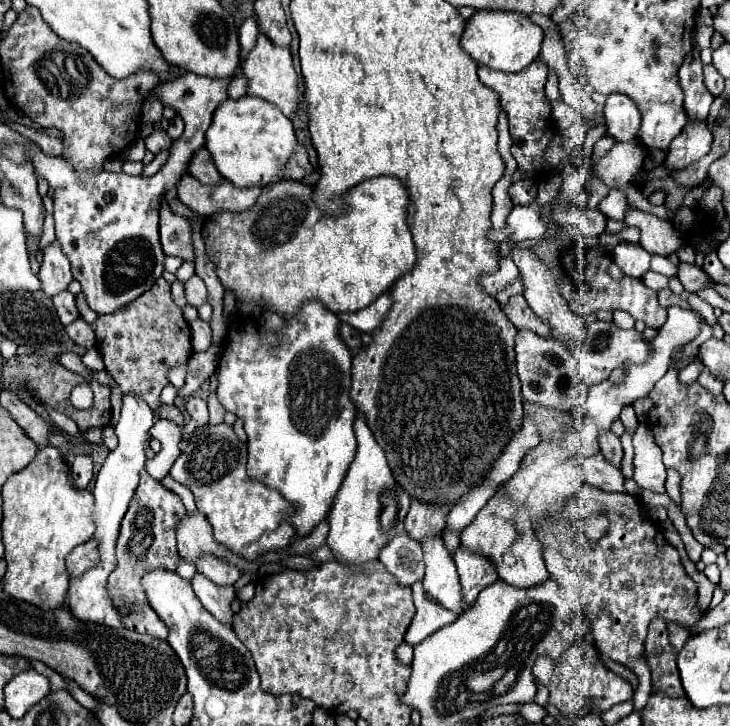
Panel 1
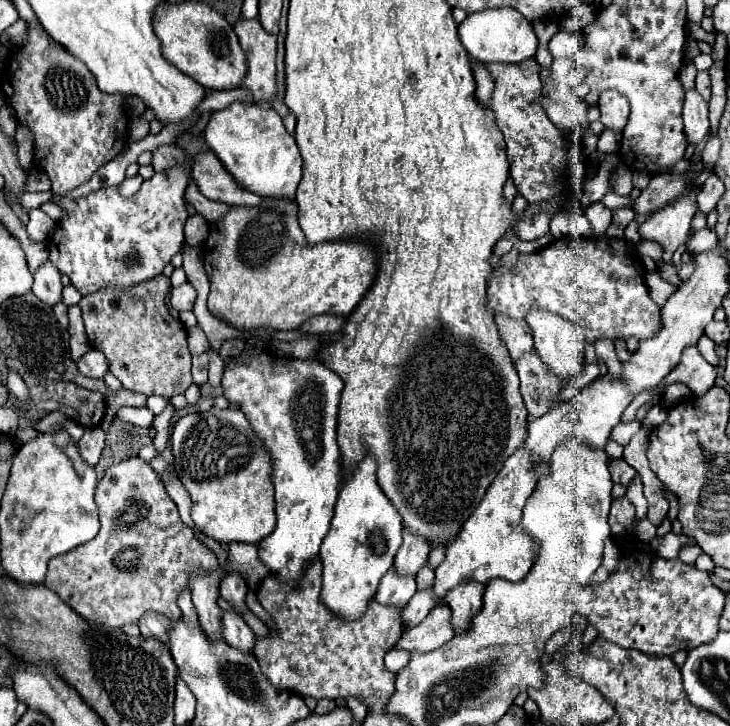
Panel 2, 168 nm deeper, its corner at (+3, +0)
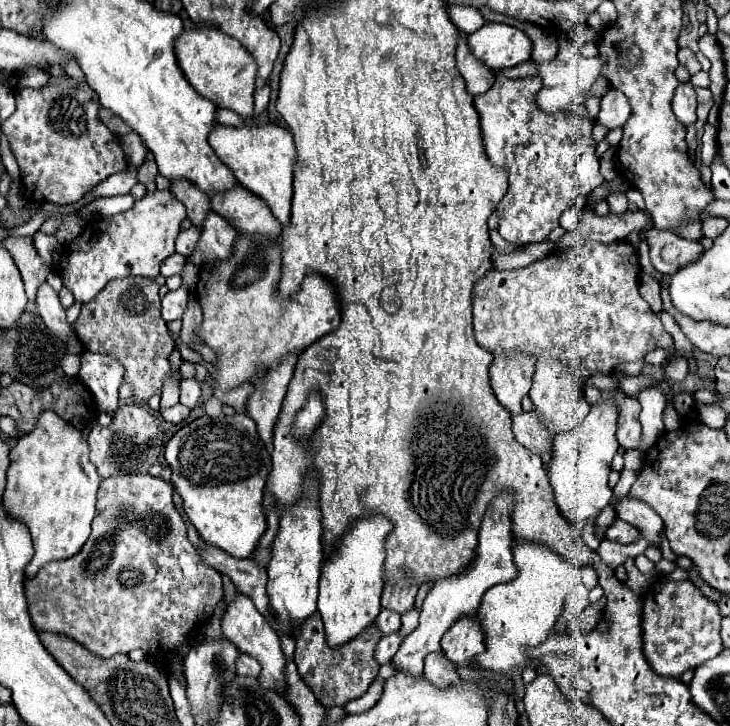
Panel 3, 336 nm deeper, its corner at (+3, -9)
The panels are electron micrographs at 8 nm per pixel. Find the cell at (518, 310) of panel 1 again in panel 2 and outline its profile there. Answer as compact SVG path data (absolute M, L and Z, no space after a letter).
M498 314L496 324L498 324L500 336L506 342L506 348L512 360L520 358L520 354L524 352L534 350L534 336L532 336L530 326L524 320L516 320L506 314Z

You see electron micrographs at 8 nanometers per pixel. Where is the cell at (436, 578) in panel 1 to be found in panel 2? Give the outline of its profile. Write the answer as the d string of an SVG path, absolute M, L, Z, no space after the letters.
M428 586L424 590L416 590L416 594L410 598L408 606L402 612L404 628L420 624L426 618L426 614L432 610L432 606L434 606L434 590L432 590L432 586Z

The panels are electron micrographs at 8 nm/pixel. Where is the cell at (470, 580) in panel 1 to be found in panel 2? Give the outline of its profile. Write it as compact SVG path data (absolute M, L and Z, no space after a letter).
M460 582L452 590L446 592L444 602L452 610L452 626L454 632L462 632L468 628L472 616L476 616L482 608L482 594L484 594L484 584L480 582Z

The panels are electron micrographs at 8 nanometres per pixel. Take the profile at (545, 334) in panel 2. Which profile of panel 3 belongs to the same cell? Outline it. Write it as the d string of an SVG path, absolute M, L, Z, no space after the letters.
M548 359L548 361L536 365L534 385L528 395L534 405L532 411L538 415L538 419L550 433L572 431L578 423L584 421L584 417L590 411L588 401L582 397L582 379L568 375L568 369L562 363L556 363L556 359Z

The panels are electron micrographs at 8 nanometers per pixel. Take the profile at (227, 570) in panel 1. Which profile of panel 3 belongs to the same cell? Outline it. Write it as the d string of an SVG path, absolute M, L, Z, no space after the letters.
M236 595L236 599L228 605L224 617L222 617L222 629L224 629L224 635L226 639L230 639L236 649L240 653L246 653L250 657L254 657L260 665L262 665L262 673L258 677L260 685L264 689L270 689L278 695L286 695L286 673L284 673L284 667L286 667L286 659L284 659L284 653L280 649L280 639L278 639L278 633L270 627L270 623L256 611L254 603L250 601L250 597L246 595Z

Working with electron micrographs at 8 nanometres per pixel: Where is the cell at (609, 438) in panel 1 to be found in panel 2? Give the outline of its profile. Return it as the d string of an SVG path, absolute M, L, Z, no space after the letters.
M608 458L608 470L612 476L612 482L620 482L628 486L636 474L636 470L624 462L624 458Z

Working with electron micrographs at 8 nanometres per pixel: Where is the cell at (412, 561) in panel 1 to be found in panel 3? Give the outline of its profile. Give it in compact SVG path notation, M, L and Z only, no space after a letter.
M382 611L376 619L376 627L380 629L382 635L396 633L400 629L400 615L396 615L394 611Z

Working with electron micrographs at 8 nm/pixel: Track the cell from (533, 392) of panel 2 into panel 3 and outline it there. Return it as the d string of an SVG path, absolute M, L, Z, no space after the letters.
M524 411L520 415L516 415L516 419L512 419L514 423L514 435L518 439L518 443L522 443L526 449L534 451L536 455L544 455L544 453L552 453L552 437L548 431L544 431L544 427L540 427L540 419L536 419L536 415L532 415L532 411Z

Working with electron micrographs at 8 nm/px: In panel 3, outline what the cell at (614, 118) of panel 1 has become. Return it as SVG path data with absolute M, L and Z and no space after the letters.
M610 89L602 97L598 121L602 125L606 125L608 129L616 129L616 127L622 127L626 123L628 115L630 115L630 107L628 107L626 95L622 95L618 89Z

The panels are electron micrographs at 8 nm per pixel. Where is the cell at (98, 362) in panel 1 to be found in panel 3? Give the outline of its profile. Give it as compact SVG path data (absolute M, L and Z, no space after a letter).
M84 351L80 367L80 381L88 387L94 397L98 411L116 411L118 407L118 387L124 379L124 367L114 355Z

